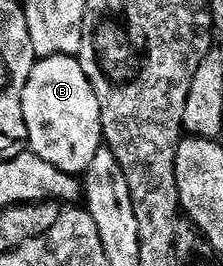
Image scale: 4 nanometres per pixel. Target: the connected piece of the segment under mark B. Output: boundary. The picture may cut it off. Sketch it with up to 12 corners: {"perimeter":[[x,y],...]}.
{"perimeter":[[77,57],[38,60],[23,91],[29,149],[88,173],[101,104]]}

